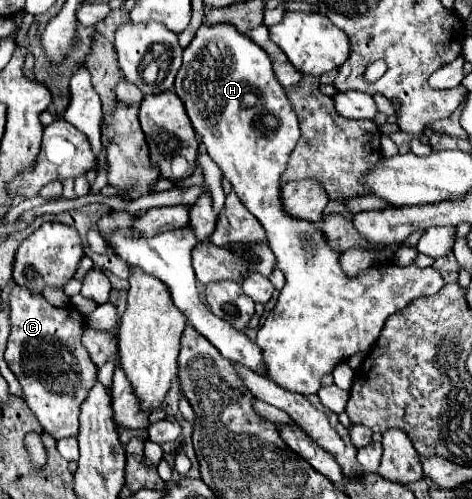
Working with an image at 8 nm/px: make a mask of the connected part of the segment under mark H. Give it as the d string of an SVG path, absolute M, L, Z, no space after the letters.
M202 24L196 38L184 50L184 62L178 70L174 92L184 102L190 122L202 144L206 146L208 156L222 168L224 178L232 182L232 188L240 196L244 206L266 228L278 268L286 276L286 284L278 296L278 302L260 328L260 340L256 336L256 344L262 350L262 362L266 366L264 374L286 390L300 394L318 392L320 378L324 374L330 374L336 364L346 362L356 352L368 352L372 348L388 316L402 310L414 298L436 294L444 286L444 280L432 266L420 270L414 264L408 268L396 268L394 264L376 264L358 278L348 278L340 270L340 256L336 256L336 252L328 248L324 234L318 232L316 224L294 222L284 214L284 210L280 208L280 174L284 172L288 156L300 138L300 128L286 92L274 76L268 54L248 36L236 32L236 28L232 28L230 24L220 24L216 28Z

